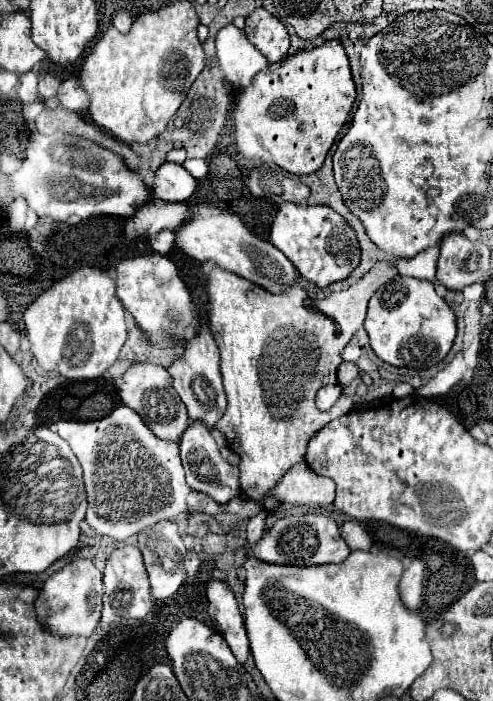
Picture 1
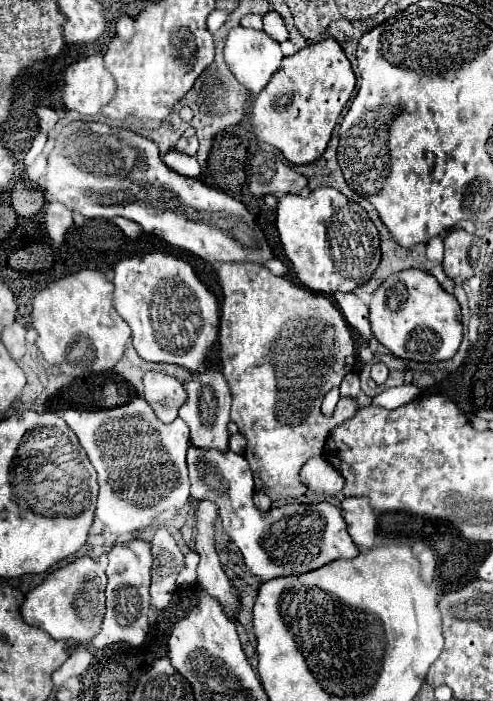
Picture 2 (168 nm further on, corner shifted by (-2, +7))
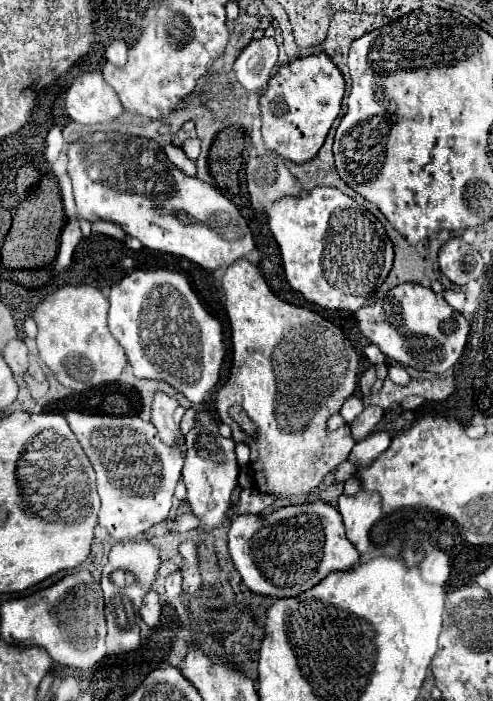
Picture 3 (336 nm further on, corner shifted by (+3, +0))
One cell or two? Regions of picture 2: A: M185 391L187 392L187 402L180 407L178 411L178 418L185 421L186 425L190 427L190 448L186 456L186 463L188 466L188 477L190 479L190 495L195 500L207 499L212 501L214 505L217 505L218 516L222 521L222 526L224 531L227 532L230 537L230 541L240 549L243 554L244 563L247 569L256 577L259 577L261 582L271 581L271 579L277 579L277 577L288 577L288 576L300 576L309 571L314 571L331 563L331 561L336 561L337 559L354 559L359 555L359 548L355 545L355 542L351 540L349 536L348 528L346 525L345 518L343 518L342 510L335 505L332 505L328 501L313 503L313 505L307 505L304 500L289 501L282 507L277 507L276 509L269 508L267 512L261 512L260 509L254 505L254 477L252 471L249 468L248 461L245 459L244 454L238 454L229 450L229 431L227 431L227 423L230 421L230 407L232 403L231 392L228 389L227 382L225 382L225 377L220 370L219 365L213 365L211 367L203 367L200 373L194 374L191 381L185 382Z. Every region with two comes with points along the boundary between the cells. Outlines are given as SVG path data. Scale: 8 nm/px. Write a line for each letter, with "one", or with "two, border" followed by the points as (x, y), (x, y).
A: two, border (190, 444), (196, 448), (213, 448), (223, 452), (228, 450)

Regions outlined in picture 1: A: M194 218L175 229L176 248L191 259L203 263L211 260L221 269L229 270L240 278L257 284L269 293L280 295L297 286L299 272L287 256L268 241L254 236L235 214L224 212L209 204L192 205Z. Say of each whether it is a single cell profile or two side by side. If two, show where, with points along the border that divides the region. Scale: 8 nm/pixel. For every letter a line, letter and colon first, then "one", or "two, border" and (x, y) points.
A: one

